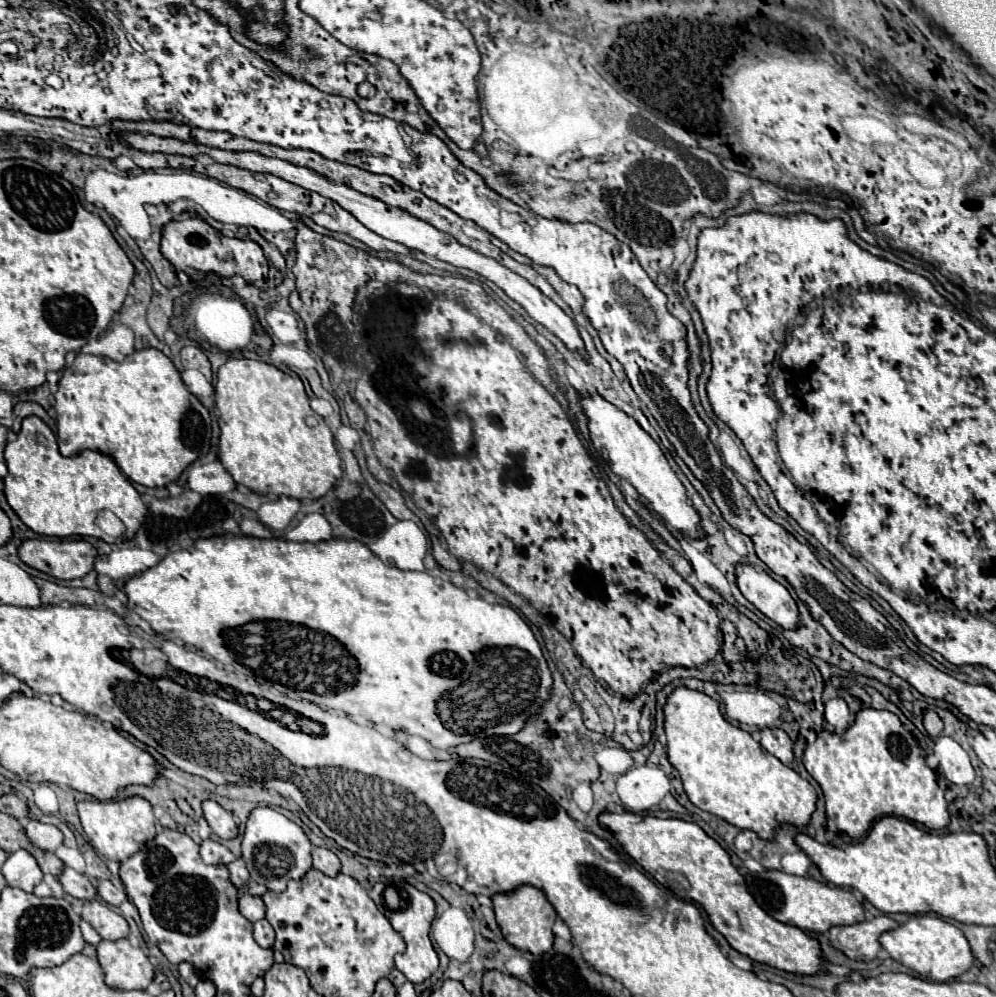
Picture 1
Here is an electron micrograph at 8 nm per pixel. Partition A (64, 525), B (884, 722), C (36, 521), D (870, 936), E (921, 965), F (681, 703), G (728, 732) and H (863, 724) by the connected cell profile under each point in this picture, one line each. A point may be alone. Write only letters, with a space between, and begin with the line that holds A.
A C
B H
D
E
F G

